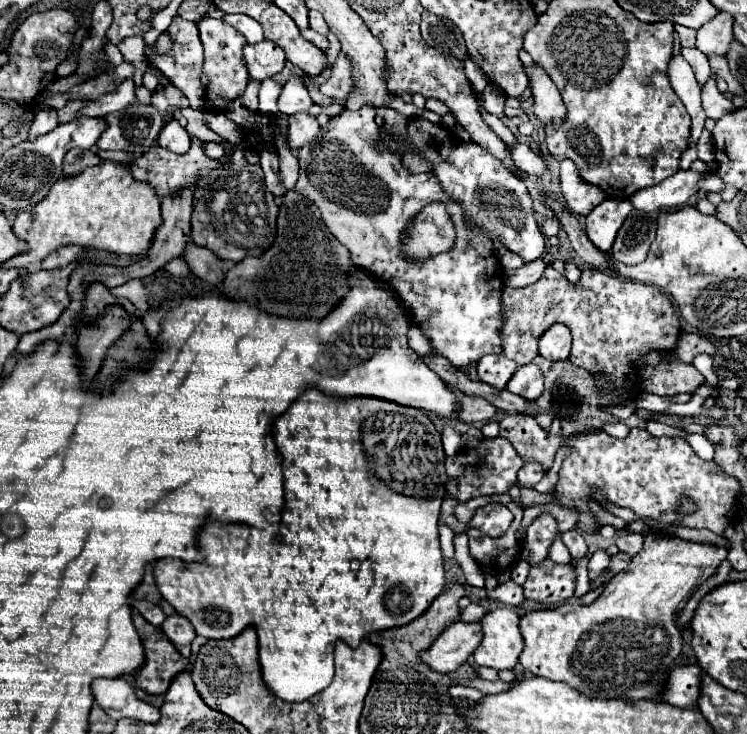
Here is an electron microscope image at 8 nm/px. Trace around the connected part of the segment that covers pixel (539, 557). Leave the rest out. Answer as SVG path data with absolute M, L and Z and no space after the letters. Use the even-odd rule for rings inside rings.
M547 513L539 515L527 529L525 547L527 547L529 555L527 555L525 561L529 565L541 563L547 557L555 535L557 535L557 521L551 515L547 515Z

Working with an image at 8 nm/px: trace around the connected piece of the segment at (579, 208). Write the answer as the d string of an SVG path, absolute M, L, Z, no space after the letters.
M563 159L559 165L561 165L561 191L571 211L587 215L603 199L607 199L607 195L599 191L597 185L589 185L579 177L575 163L571 159Z

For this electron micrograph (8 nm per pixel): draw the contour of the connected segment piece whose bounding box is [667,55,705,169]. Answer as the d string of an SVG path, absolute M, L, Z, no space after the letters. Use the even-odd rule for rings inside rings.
M675 55L671 59L667 75L669 75L669 81L673 85L673 91L683 101L683 105L687 107L687 113L691 115L689 145L679 161L681 169L689 169L689 165L697 159L697 139L699 139L699 135L703 131L703 123L705 123L705 113L701 107L701 85L697 83L689 63L681 55Z

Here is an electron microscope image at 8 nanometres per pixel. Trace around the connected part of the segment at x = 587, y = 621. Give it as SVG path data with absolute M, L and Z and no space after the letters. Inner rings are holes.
M649 531L641 553L637 553L631 563L605 585L603 593L591 605L565 603L555 609L531 611L521 617L519 627L525 639L525 649L519 655L519 663L525 671L551 681L563 681L587 697L625 699L629 703L641 699L661 699L683 645L677 617L691 599L693 591L715 573L717 565L725 557L727 551L723 547L669 539L661 533Z

